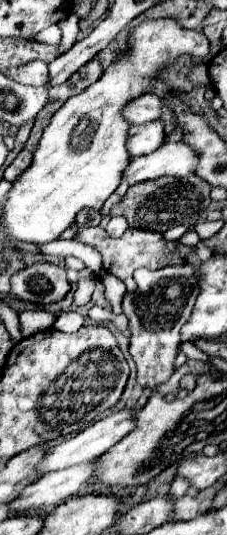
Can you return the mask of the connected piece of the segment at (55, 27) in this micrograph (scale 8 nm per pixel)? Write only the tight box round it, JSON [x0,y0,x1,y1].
[35,24,62,45]

